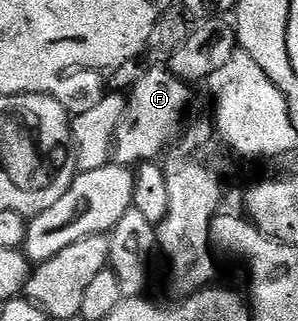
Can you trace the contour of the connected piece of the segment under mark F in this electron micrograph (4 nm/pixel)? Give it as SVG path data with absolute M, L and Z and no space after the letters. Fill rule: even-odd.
M148 68L144 72L130 90L127 110L119 120L119 126L115 128L114 164L135 167L140 163L151 163L158 158L155 157L158 153L166 154L172 148L171 140L180 136L184 128L183 116L186 115L187 104L191 101L191 93L187 89L190 89L188 82L166 68Z

